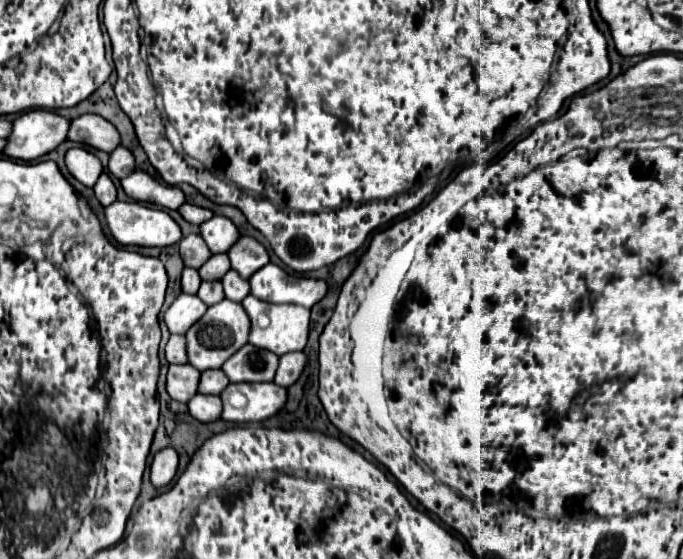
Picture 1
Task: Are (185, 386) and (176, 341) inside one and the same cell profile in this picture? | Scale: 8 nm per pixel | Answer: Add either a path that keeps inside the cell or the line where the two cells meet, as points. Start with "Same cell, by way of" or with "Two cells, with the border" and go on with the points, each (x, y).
Two cells, with the border (170, 365), (180, 365), (188, 363)

